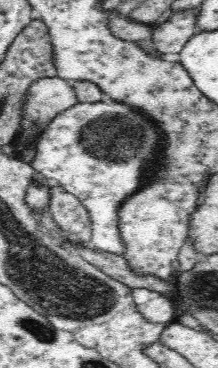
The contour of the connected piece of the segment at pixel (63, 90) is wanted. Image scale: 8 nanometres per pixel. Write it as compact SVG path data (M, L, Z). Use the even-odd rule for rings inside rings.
M46 77L36 80L28 88L28 96L22 104L19 138L29 137L35 128L46 128L54 117L78 102L74 87L67 80Z

